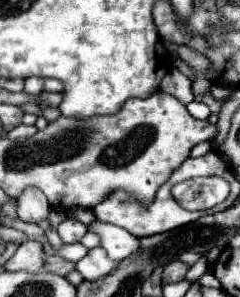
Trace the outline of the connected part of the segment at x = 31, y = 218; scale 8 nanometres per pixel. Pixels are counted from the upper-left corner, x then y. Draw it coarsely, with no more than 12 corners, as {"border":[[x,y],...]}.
{"border":[[38,189],[18,197],[18,217],[24,223],[48,219],[50,205]]}

